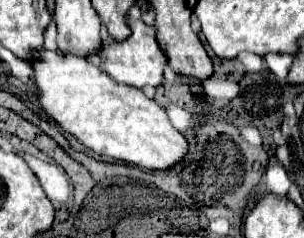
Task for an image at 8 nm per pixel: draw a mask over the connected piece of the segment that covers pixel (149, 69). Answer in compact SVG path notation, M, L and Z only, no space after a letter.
M129 19L129 27L133 31L129 39L125 39L121 43L113 41L111 45L103 45L101 69L107 75L111 75L117 83L123 83L123 85L131 85L137 89L143 89L145 85L159 87L163 83L163 71L167 65L167 55L163 53L161 45L157 43L157 33L153 27L145 25L143 21L135 21L135 19Z

